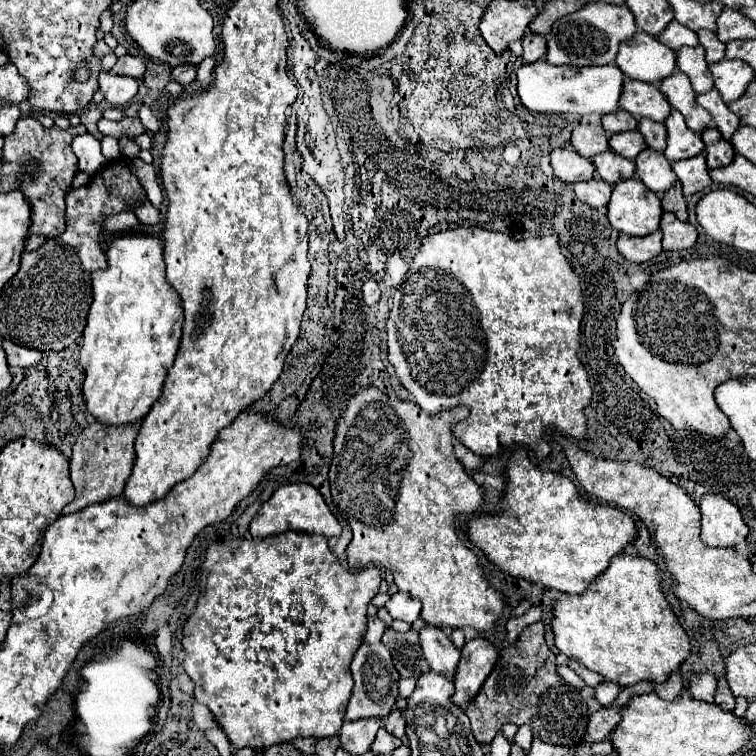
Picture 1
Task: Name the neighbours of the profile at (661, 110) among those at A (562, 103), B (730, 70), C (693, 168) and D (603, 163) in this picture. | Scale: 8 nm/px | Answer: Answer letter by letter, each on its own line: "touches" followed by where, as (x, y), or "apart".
A: touches (620, 94)
B: apart
C: apart
D: apart

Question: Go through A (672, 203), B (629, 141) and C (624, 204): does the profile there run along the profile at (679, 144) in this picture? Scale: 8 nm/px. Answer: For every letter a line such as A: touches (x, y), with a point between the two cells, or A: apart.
A: apart
B: apart
C: apart

